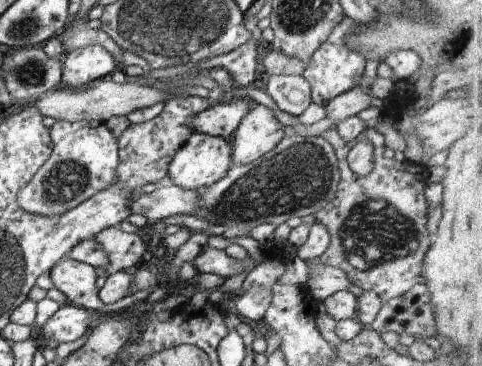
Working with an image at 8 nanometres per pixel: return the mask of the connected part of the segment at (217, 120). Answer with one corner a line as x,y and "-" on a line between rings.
233,98
227,104
215,102
203,113
188,121
188,126
193,132
221,136
223,139
230,140
253,106
255,106
255,103
249,98

